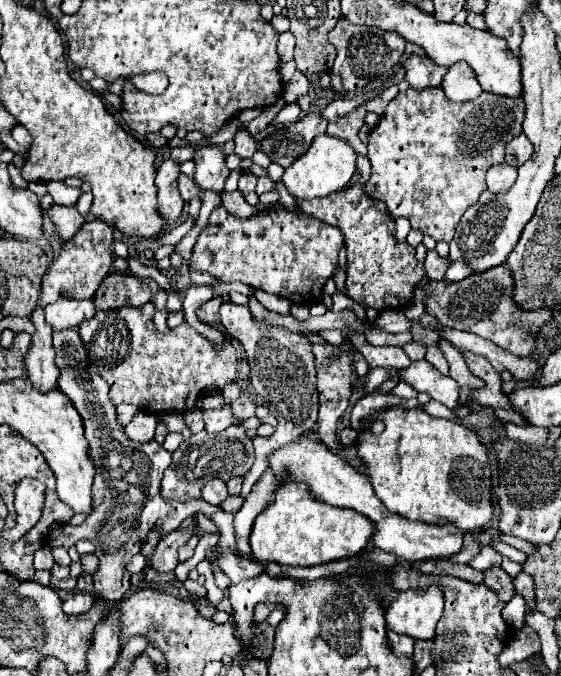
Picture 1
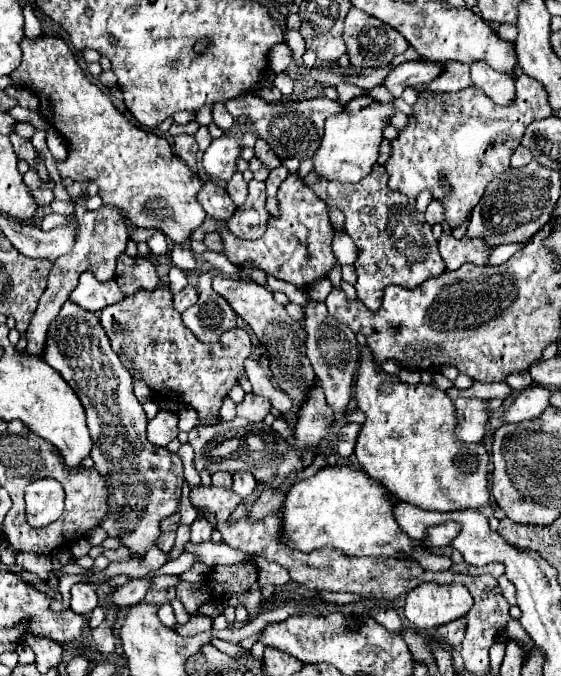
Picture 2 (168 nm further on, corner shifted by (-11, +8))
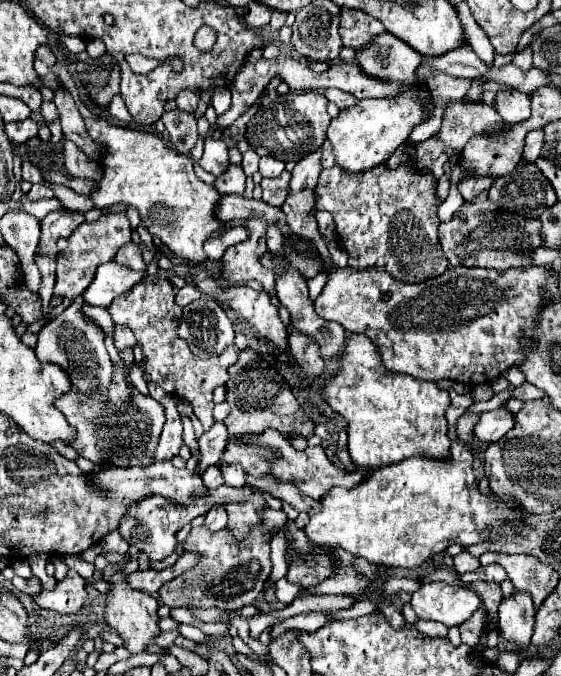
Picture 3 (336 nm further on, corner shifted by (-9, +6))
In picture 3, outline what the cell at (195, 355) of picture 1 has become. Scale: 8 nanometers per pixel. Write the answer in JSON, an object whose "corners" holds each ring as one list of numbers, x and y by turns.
{"corners":[[144,278,134,286,132,292,118,296,108,308,114,324,126,324,136,340,142,344,146,354,146,380,156,382,174,398,186,398,194,406,196,418,202,422,204,430,210,430,214,424,212,418,212,392,214,388,228,382,226,368,236,362,234,346,228,346,220,356,212,356,208,360,196,358,184,340,178,338,176,328,182,316,182,308,174,302,174,286,166,278]]}

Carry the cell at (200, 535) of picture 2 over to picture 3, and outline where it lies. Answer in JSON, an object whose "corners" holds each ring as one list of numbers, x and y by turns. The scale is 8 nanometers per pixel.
{"corners":[[216,504,208,514,206,514,206,522,204,522,210,530,222,530,226,526,226,510,222,510,222,504]]}

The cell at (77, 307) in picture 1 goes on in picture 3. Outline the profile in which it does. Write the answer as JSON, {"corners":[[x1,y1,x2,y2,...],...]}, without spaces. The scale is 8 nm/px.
{"corners":[[156,254,154,260,148,264,146,274,126,270,126,266,118,266,118,262,114,262,114,260,98,266,96,278,92,280,92,284,84,292,84,302,90,304,90,306,108,308,114,298,130,292,136,282,140,282,142,278,146,278,150,274,156,274,160,270,158,268,158,258,160,258,160,254]]}

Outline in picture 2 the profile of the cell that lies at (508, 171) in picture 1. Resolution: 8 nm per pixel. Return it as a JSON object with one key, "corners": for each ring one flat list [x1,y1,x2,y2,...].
{"corners":[[518,146,518,148,514,150,514,154,512,154,510,166,512,166,512,168,522,168,522,166,526,166,530,160,532,160,532,154,530,154,530,150,528,150,528,148,522,148,522,146]]}

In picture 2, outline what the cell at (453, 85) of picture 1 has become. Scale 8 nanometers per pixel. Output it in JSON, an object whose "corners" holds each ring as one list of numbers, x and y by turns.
{"corners":[[478,60,470,66,470,78,474,88,480,88,492,102,510,104,514,100,514,80,508,74,496,72]]}

